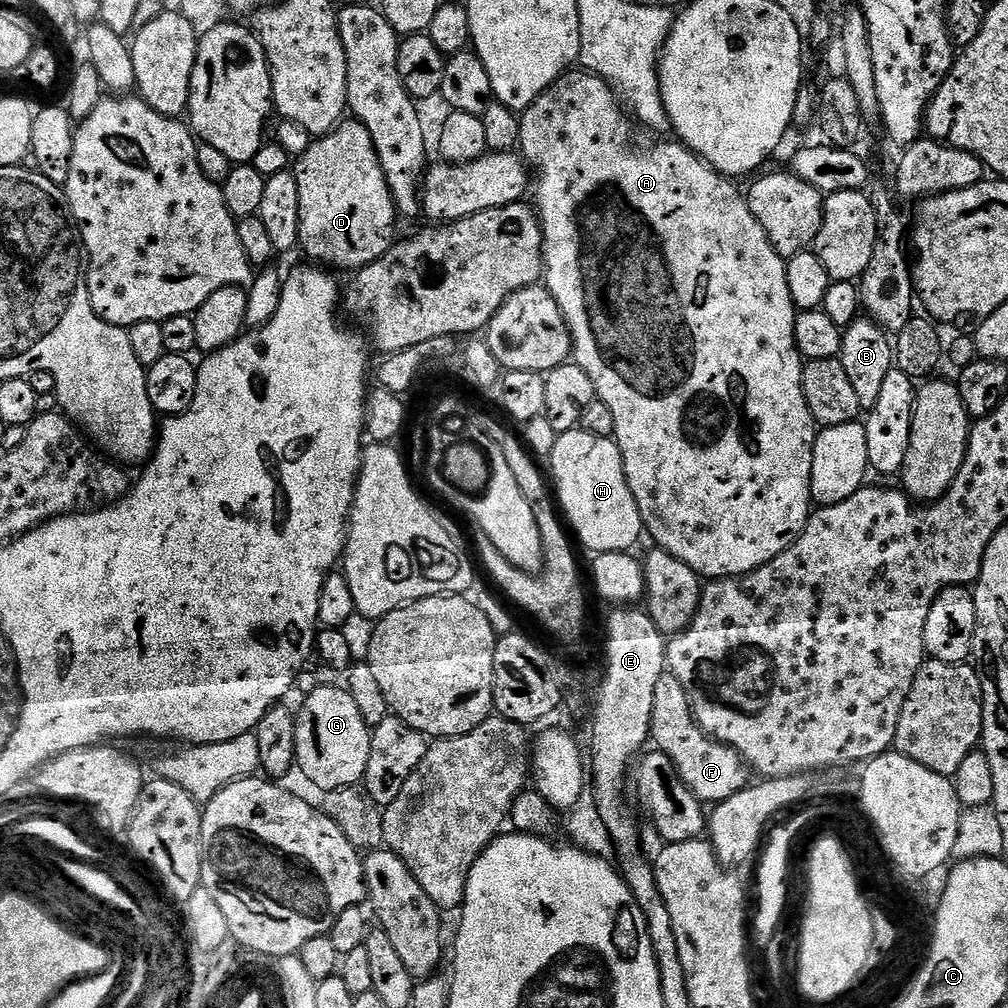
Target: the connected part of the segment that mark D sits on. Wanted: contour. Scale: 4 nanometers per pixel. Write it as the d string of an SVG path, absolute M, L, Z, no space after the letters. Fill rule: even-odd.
M344 118L332 131L313 139L309 148L295 161L294 175L298 182L300 207L299 247L304 248L305 254L312 259L309 261L332 270L359 270L392 249L398 236L395 228L396 220L398 221L396 203L386 182L386 174L382 174L382 162L378 162L374 138L370 138L370 130L366 130L366 126L362 126L359 120Z

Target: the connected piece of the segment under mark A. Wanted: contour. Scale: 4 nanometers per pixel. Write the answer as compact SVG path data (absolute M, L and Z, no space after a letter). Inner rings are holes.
M569 70L564 72L559 80L553 82L533 104L525 109L520 116L520 142L518 145L519 155L534 176L534 196L536 201L534 207L537 216L540 217L542 225L542 280L548 292L558 302L562 314L568 323L568 329L572 335L572 355L574 363L586 374L590 374L590 382L594 382L596 399L606 402L610 406L610 411L614 413L614 437L616 445L620 448L620 453L624 459L624 473L628 479L630 490L634 494L635 504L639 508L640 516L643 519L645 531L650 534L652 541L657 547L666 549L679 561L690 566L703 579L724 579L726 577L745 576L758 570L766 562L778 558L788 549L797 538L802 534L802 530L808 525L808 517L814 511L814 501L810 490L810 474L812 473L812 463L814 462L814 442L818 435L818 425L814 417L811 416L810 408L807 406L806 394L803 393L803 370L805 361L800 355L796 339L794 338L794 326L798 309L796 303L790 298L790 286L786 282L786 270L788 269L785 257L774 250L766 230L762 230L762 222L754 218L750 210L745 193L735 188L733 181L729 177L723 176L720 172L715 172L706 161L701 160L690 151L685 144L677 142L675 139L668 140L665 144L632 144L632 124L633 121L626 115L621 101L612 85L607 84L601 76L596 76L593 72L583 70Z

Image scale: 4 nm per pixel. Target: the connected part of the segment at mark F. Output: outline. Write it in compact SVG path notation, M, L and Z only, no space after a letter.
M665 674L658 682L658 690L654 690L650 740L659 752L666 754L666 758L674 762L682 782L686 782L690 791L705 805L715 806L726 798L734 798L734 794L741 792L750 783L750 769L744 757L729 744L713 740L696 725L690 698L682 688L682 682L678 682L678 678L670 674Z

